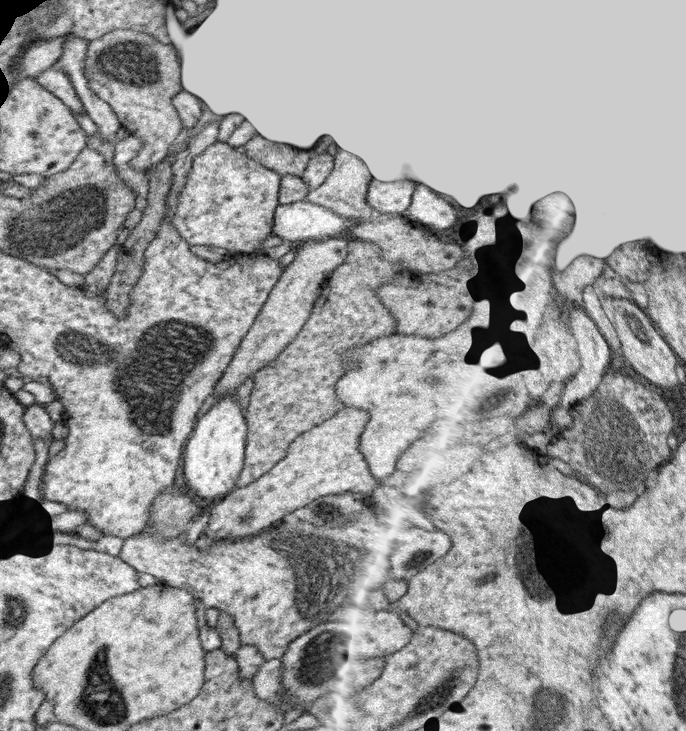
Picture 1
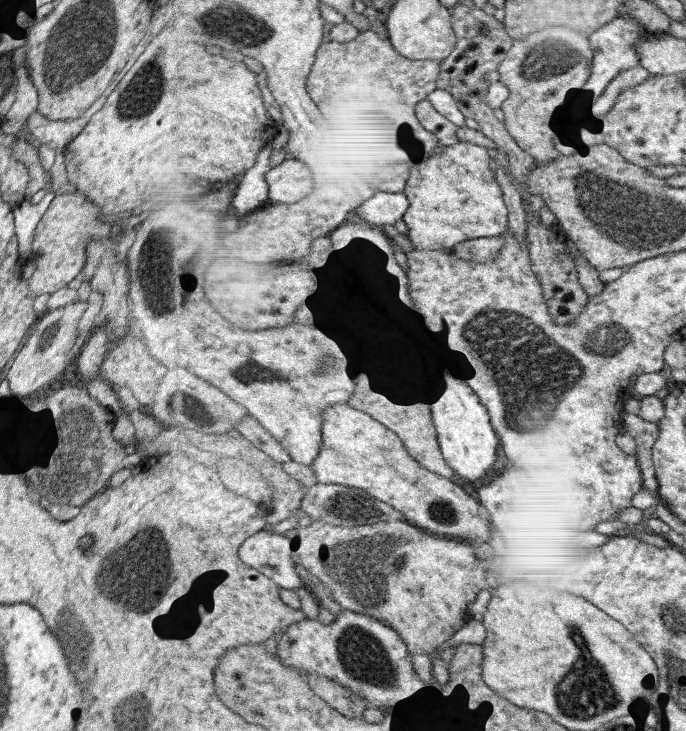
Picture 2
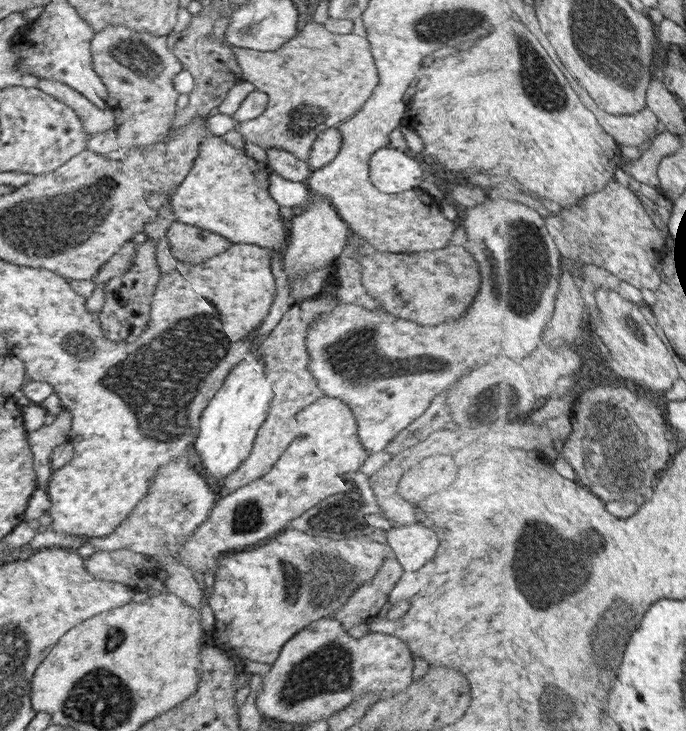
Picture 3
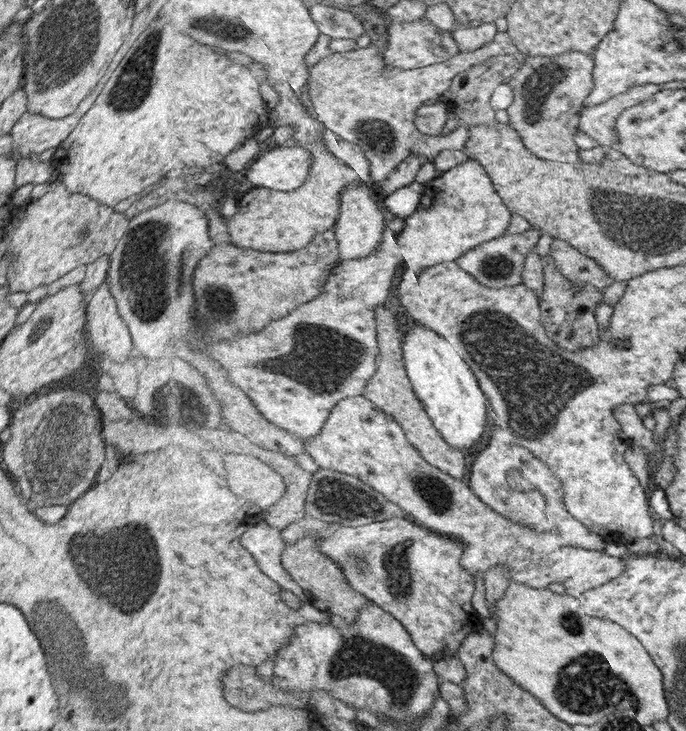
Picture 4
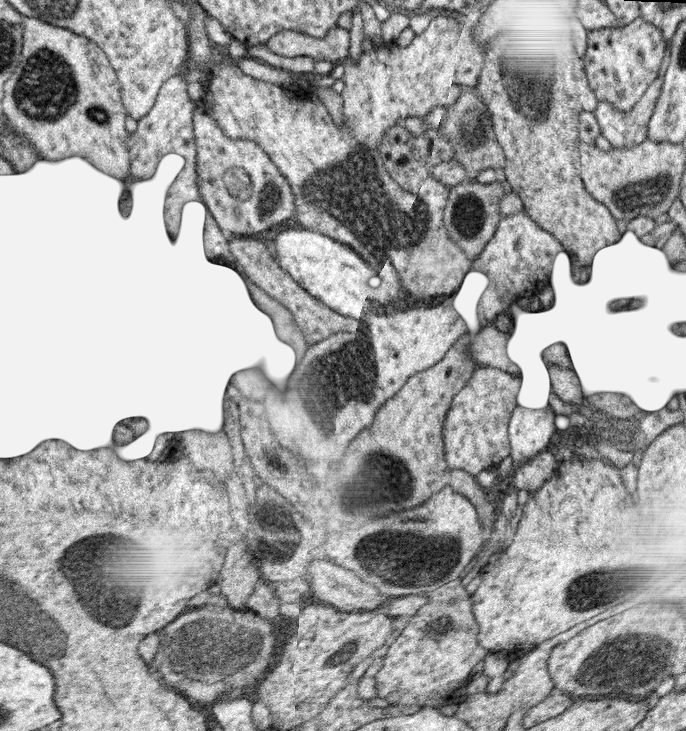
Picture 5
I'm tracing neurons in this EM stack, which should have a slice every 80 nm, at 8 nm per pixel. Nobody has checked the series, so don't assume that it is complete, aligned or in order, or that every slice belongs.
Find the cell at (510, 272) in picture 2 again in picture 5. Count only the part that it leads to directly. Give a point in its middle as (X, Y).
(341, 188)

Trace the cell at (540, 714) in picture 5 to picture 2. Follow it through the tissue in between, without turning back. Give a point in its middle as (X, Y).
(25, 98)

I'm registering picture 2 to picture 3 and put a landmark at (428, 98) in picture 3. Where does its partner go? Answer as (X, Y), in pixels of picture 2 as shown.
(252, 106)

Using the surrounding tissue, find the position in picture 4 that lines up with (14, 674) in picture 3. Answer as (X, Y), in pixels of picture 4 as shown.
(681, 674)

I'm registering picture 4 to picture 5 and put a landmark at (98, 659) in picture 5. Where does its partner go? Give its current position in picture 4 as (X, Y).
(31, 568)

